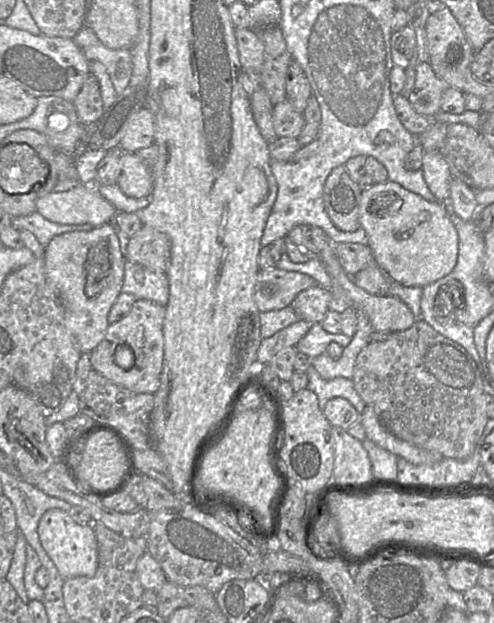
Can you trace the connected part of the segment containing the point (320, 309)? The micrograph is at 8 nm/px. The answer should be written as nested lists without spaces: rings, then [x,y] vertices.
[[[319,285],[309,287],[297,294],[289,306],[300,320],[310,323],[321,323],[331,307],[332,294]]]

